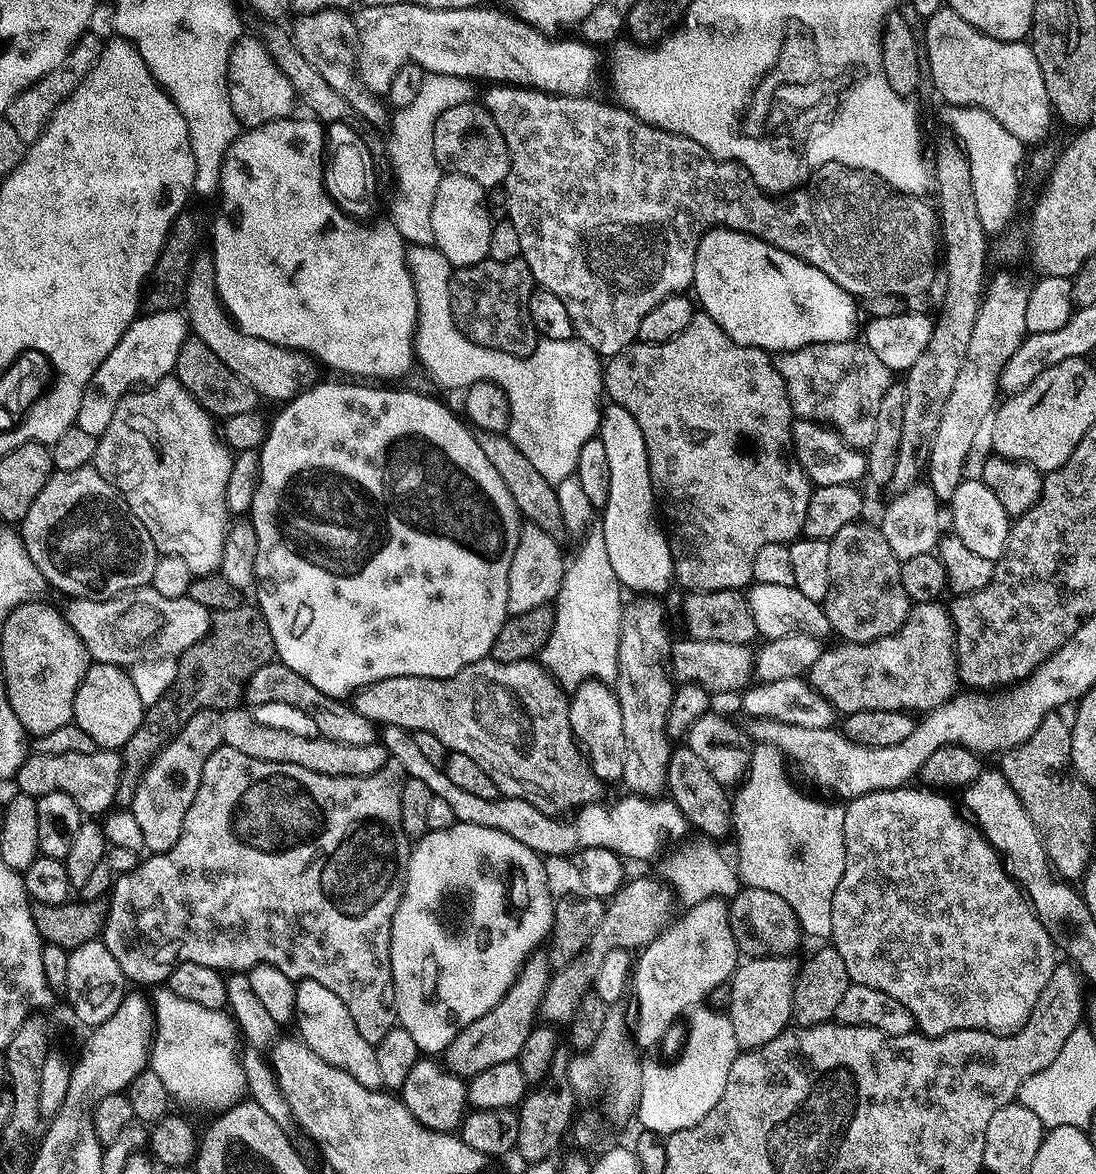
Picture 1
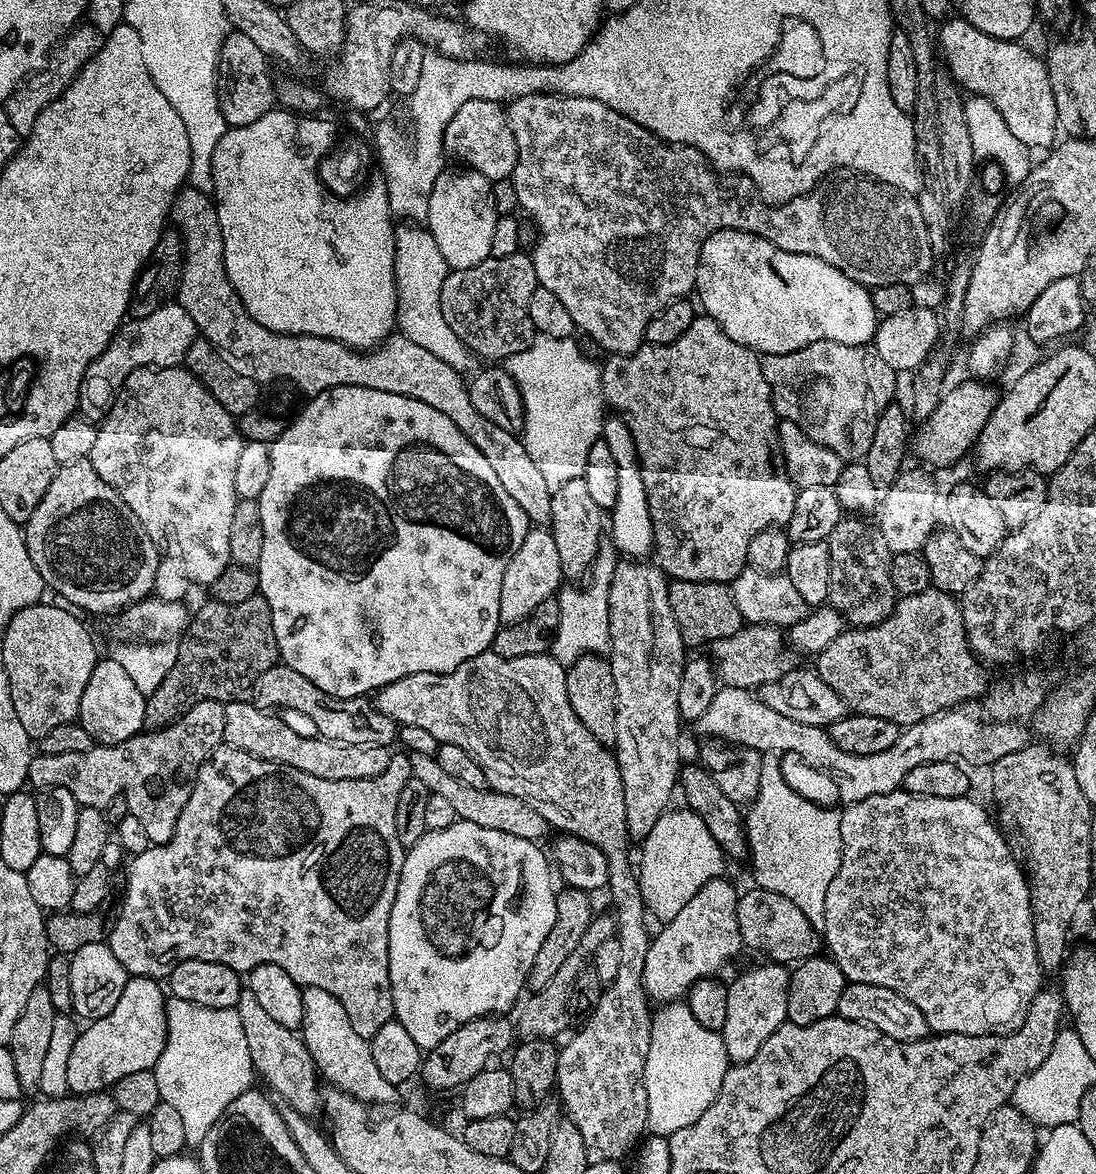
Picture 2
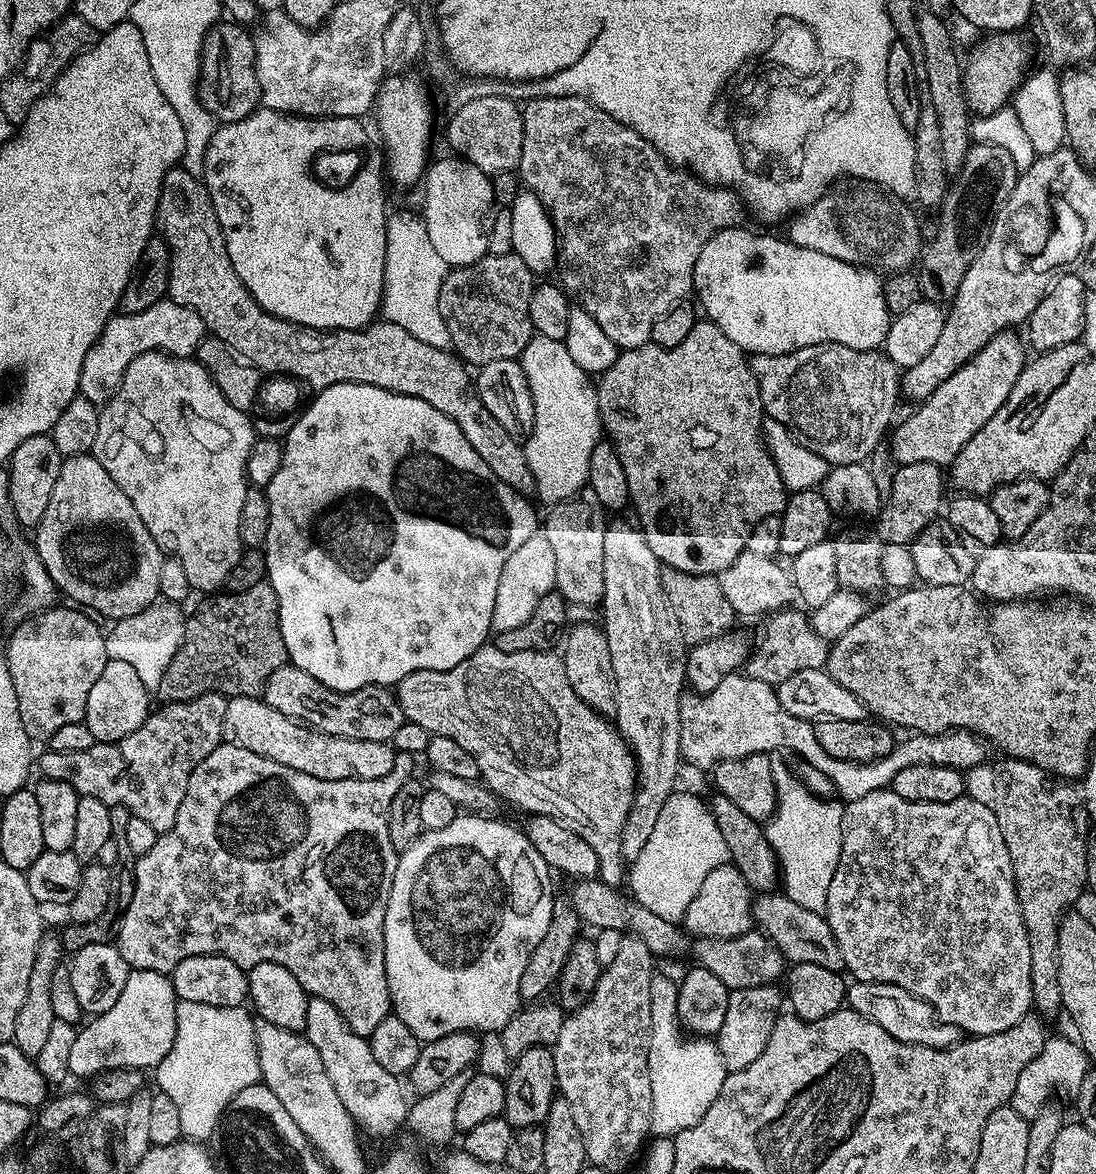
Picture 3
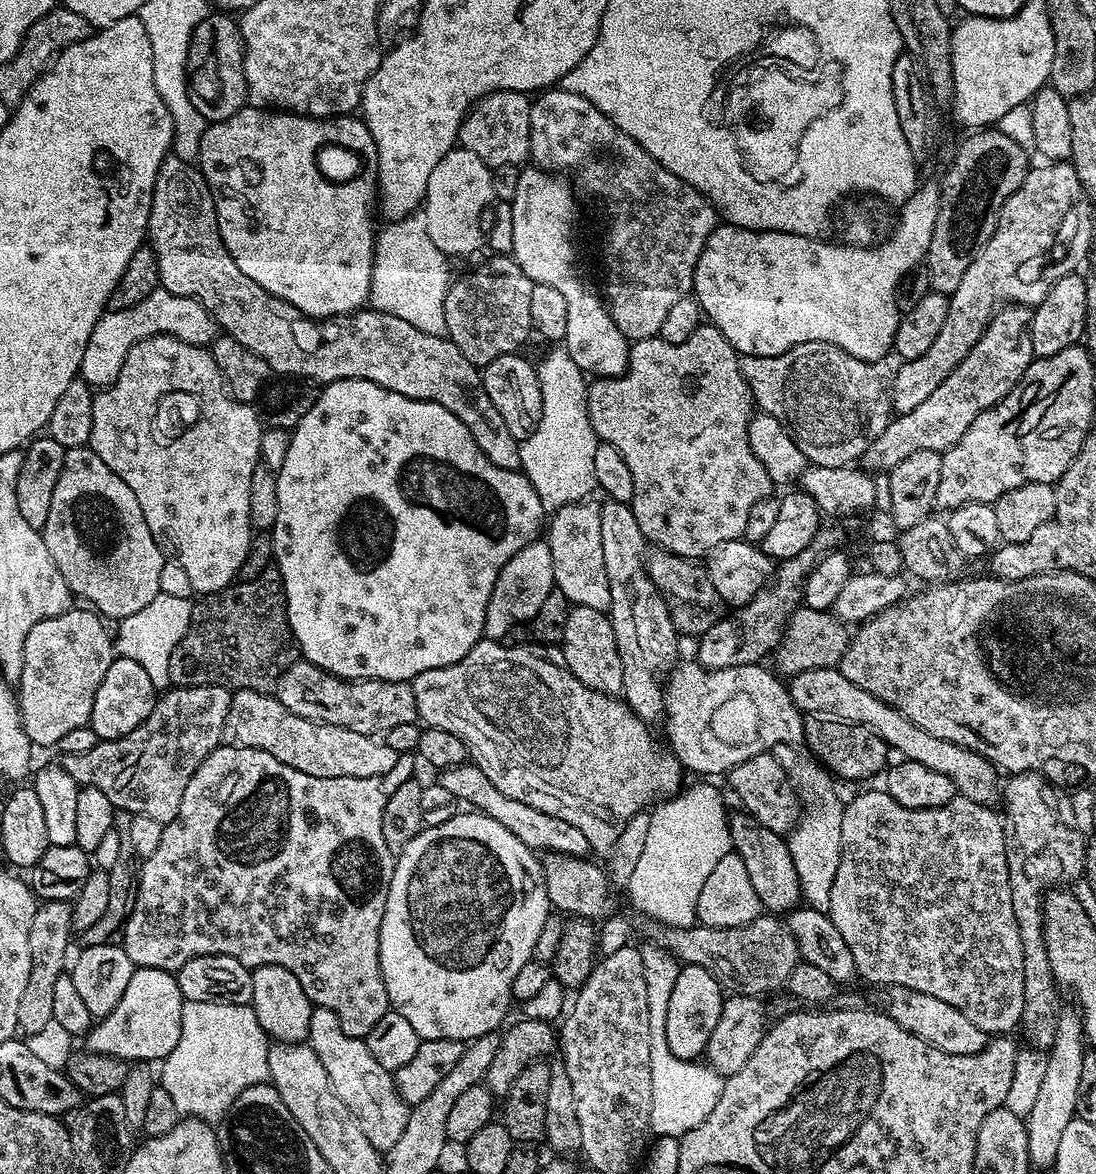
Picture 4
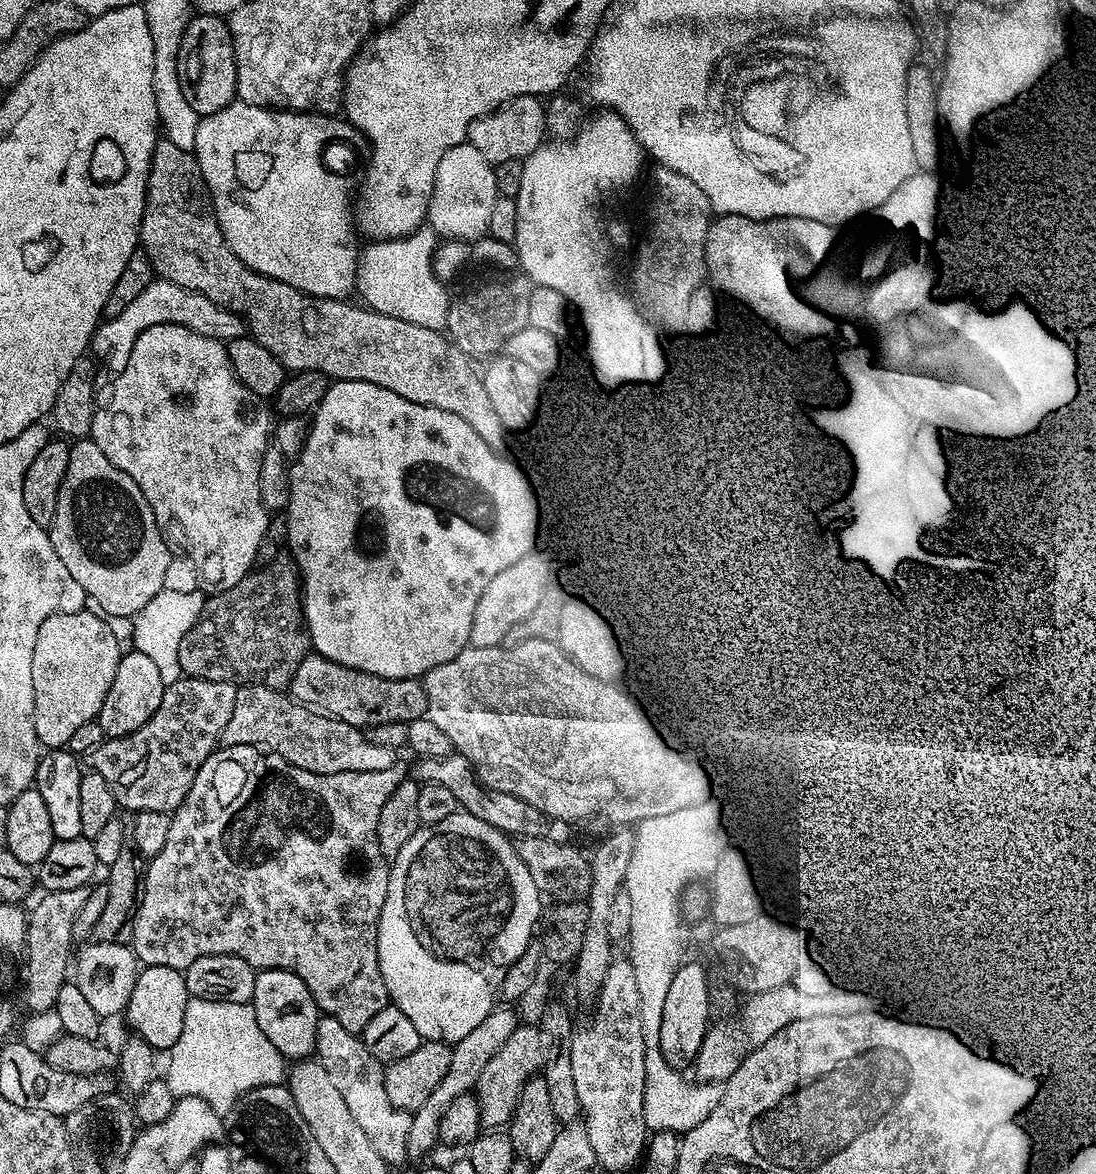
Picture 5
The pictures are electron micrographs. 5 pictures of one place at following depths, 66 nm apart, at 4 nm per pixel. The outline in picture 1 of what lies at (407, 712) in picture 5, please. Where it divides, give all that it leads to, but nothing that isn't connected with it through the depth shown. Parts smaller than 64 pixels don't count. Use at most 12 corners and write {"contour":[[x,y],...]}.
{"contour":[[279,662],[247,691],[309,716],[319,735],[377,743],[377,725]]}

